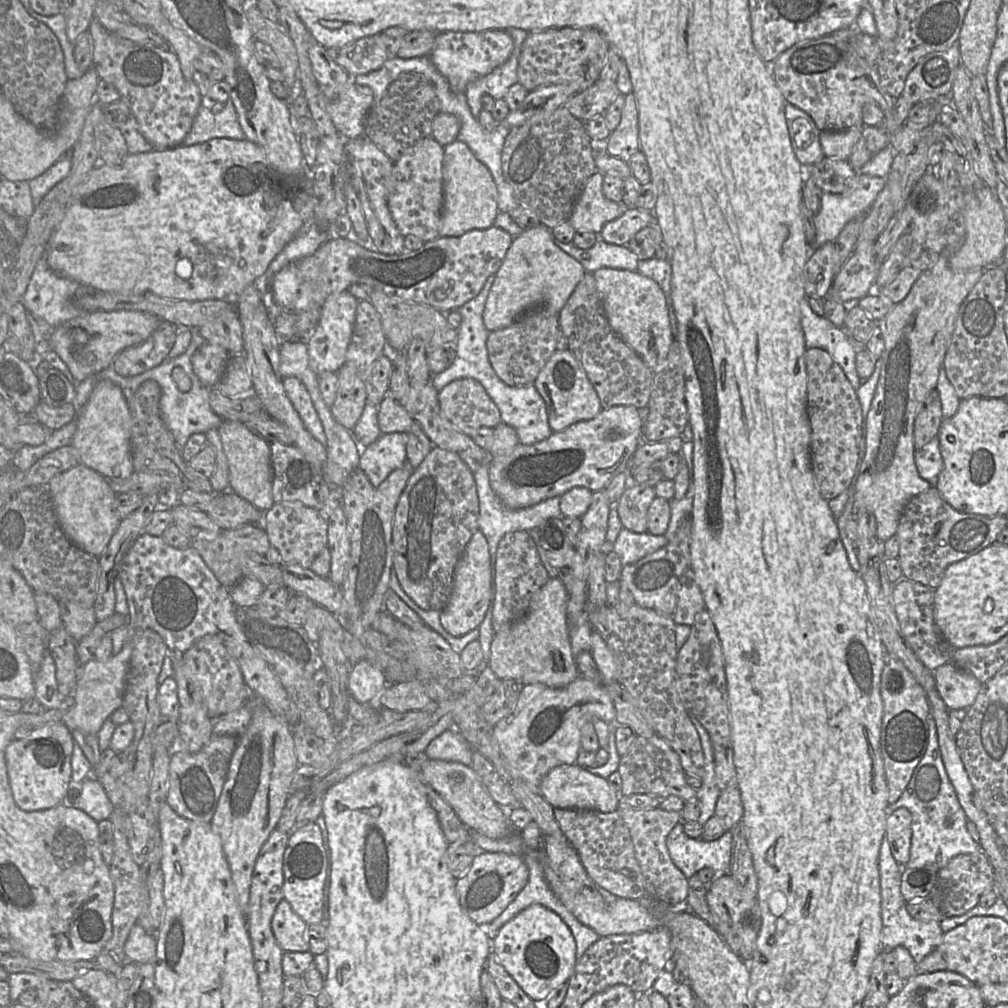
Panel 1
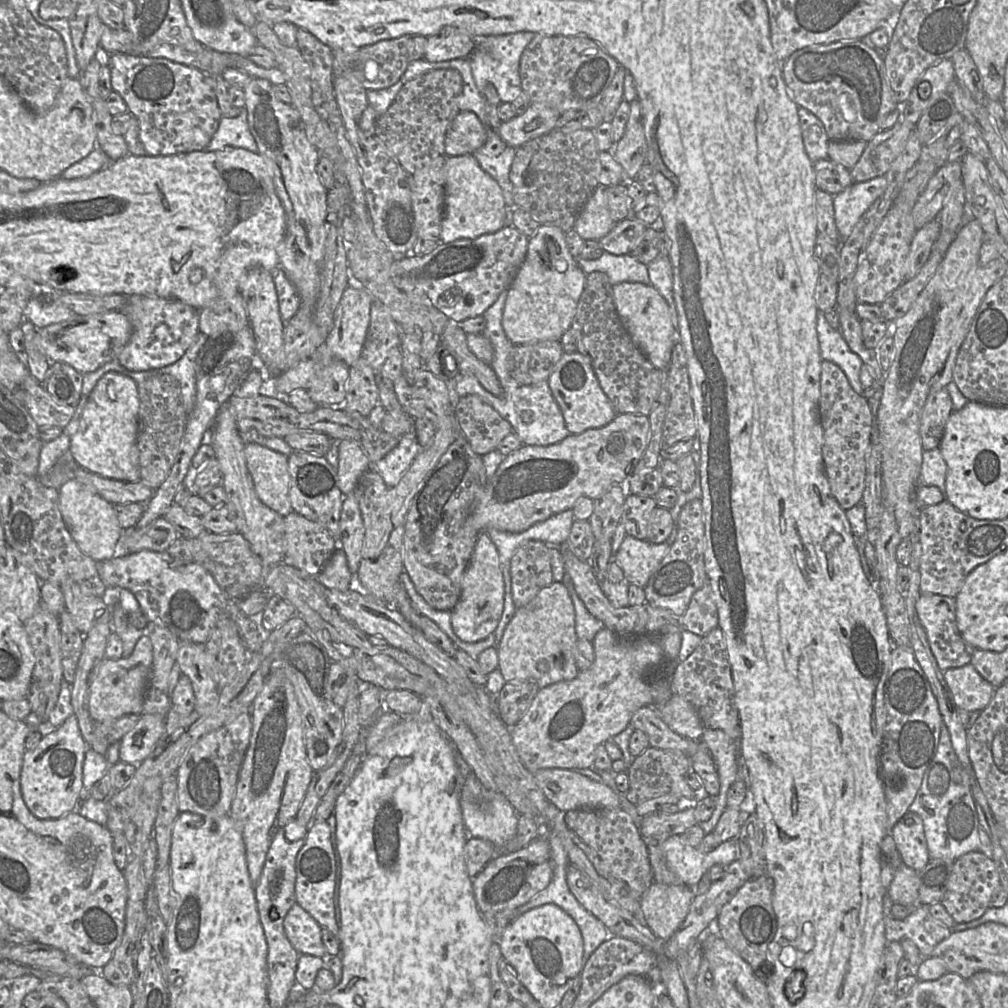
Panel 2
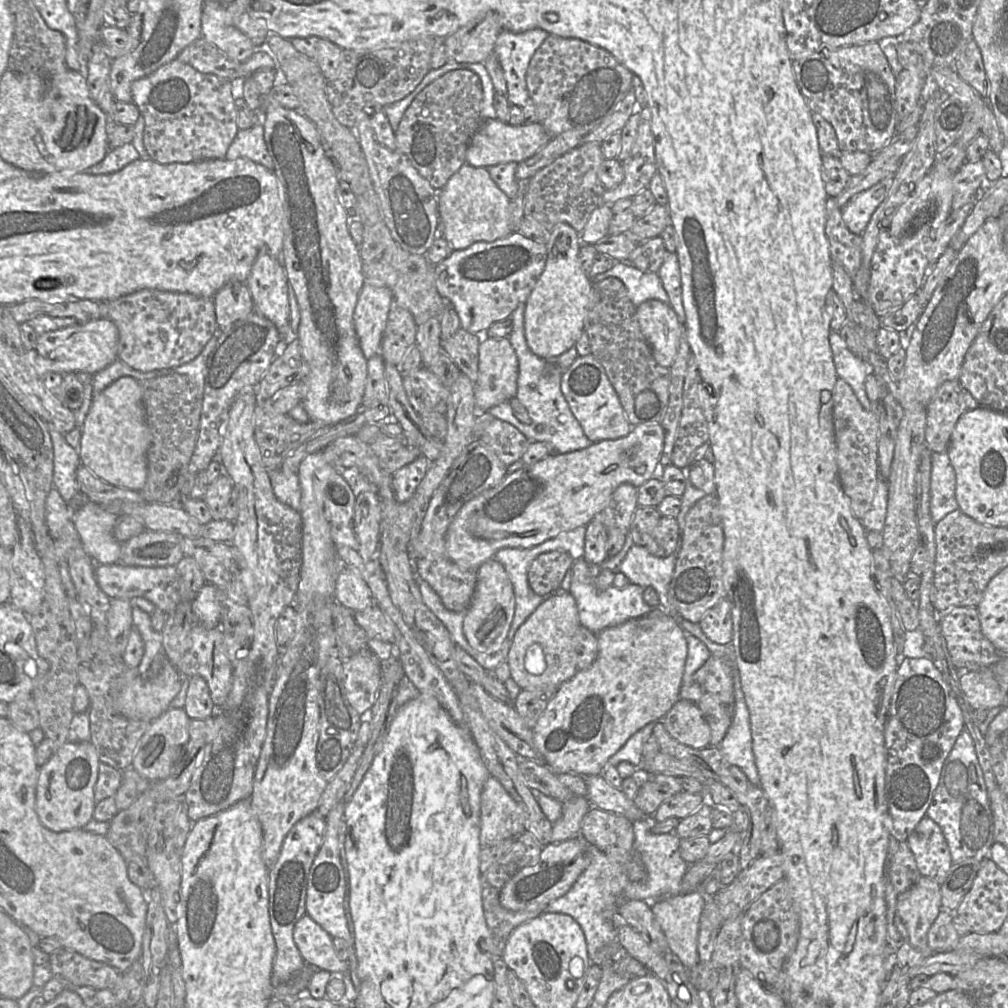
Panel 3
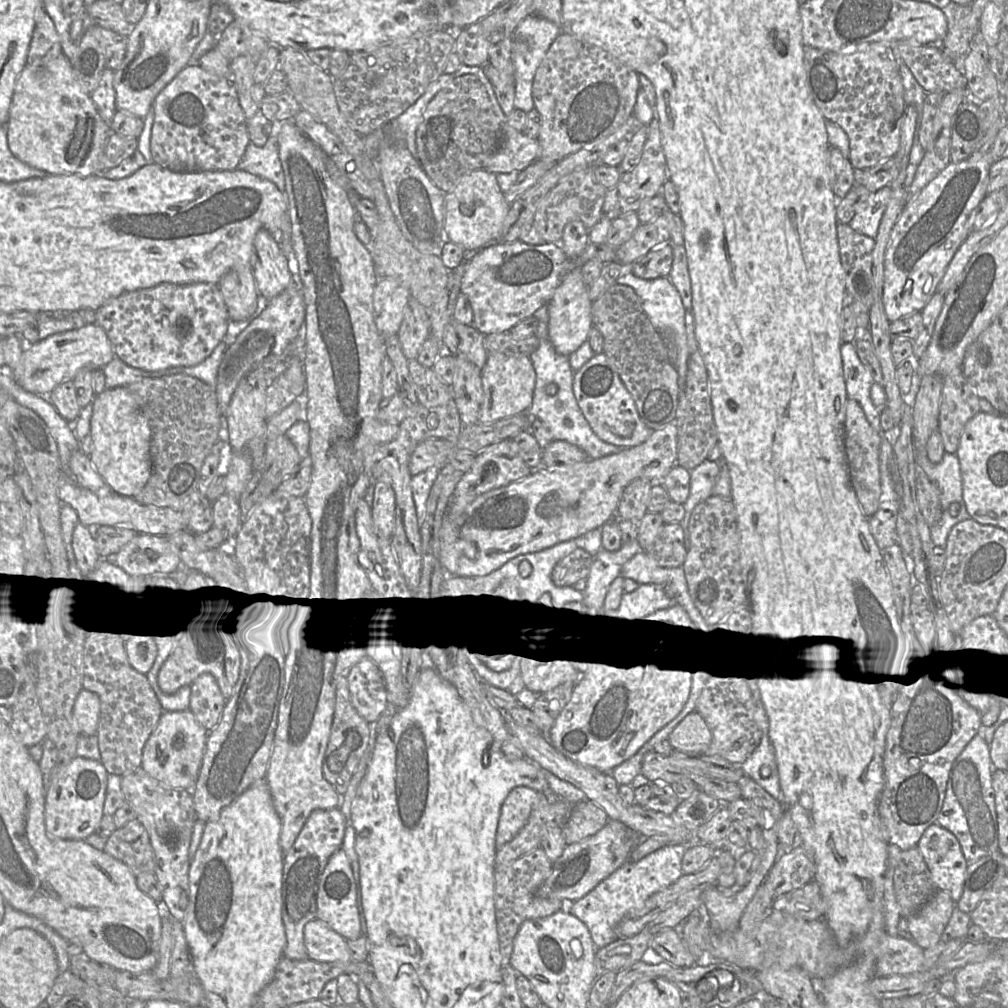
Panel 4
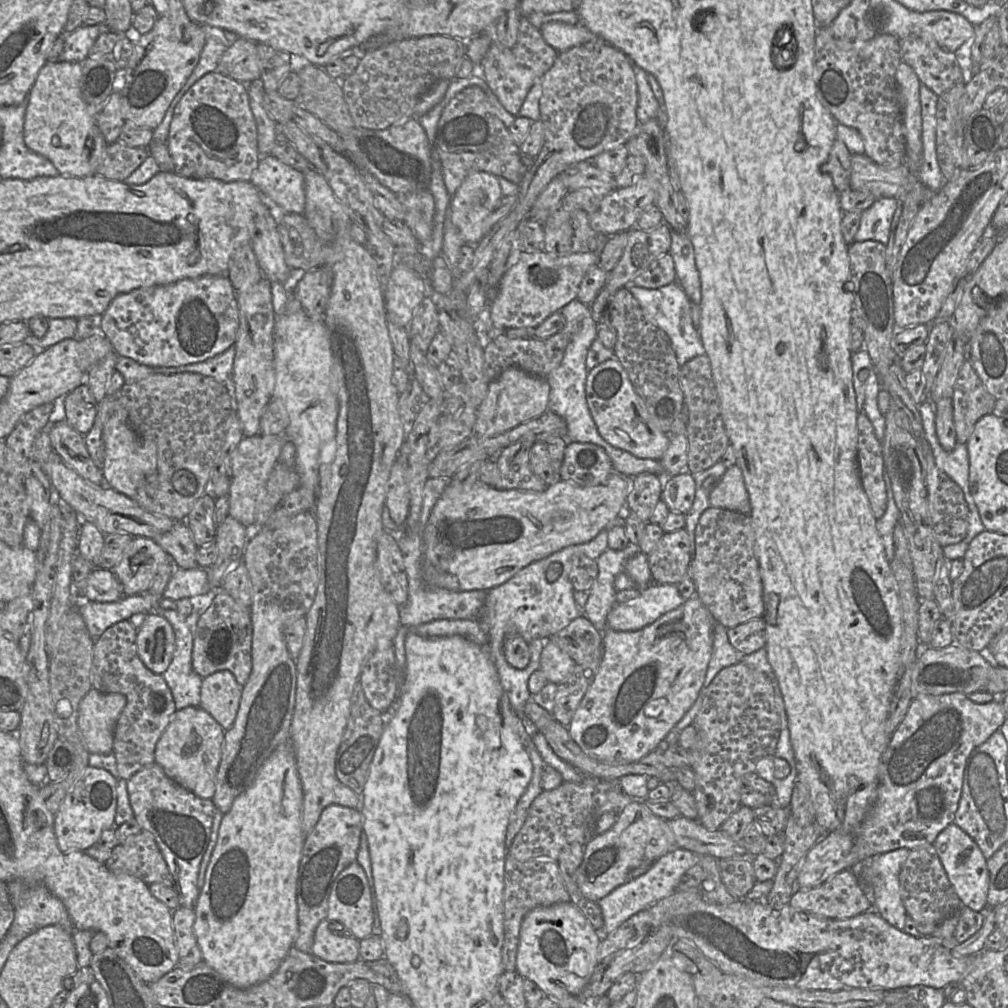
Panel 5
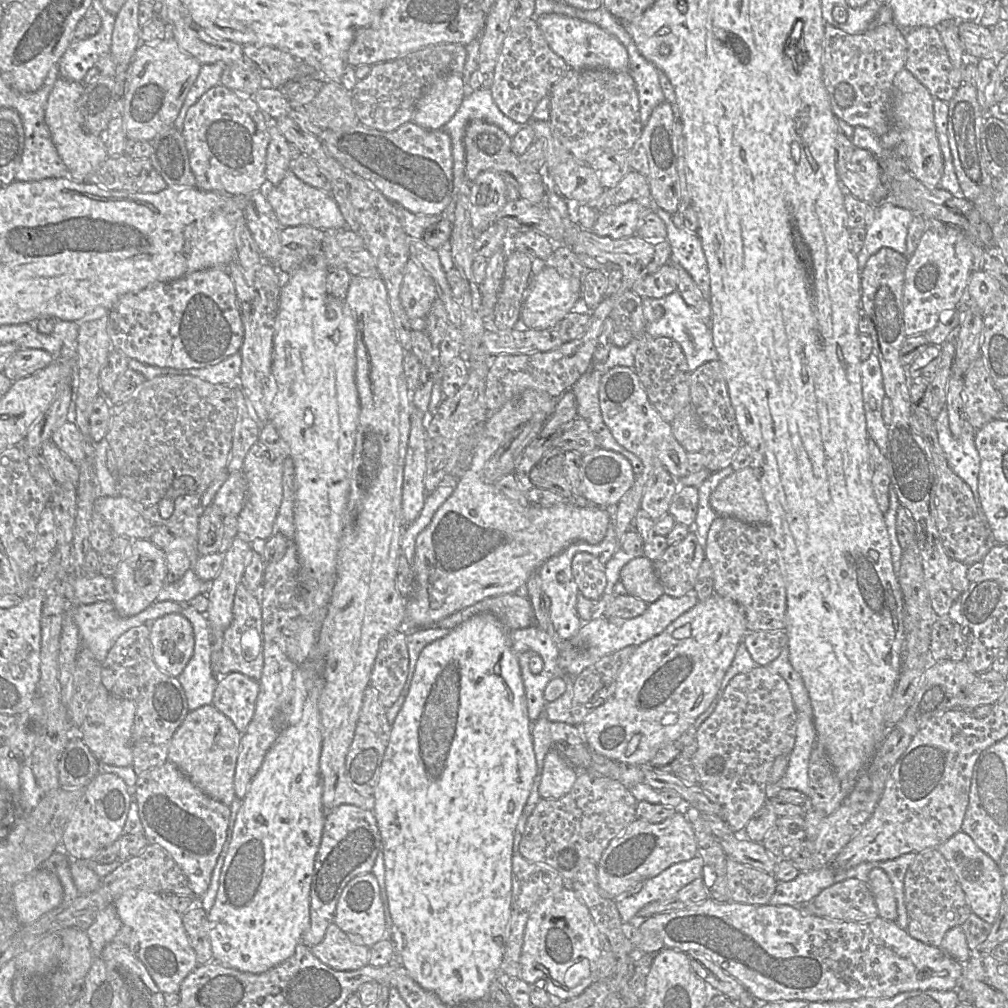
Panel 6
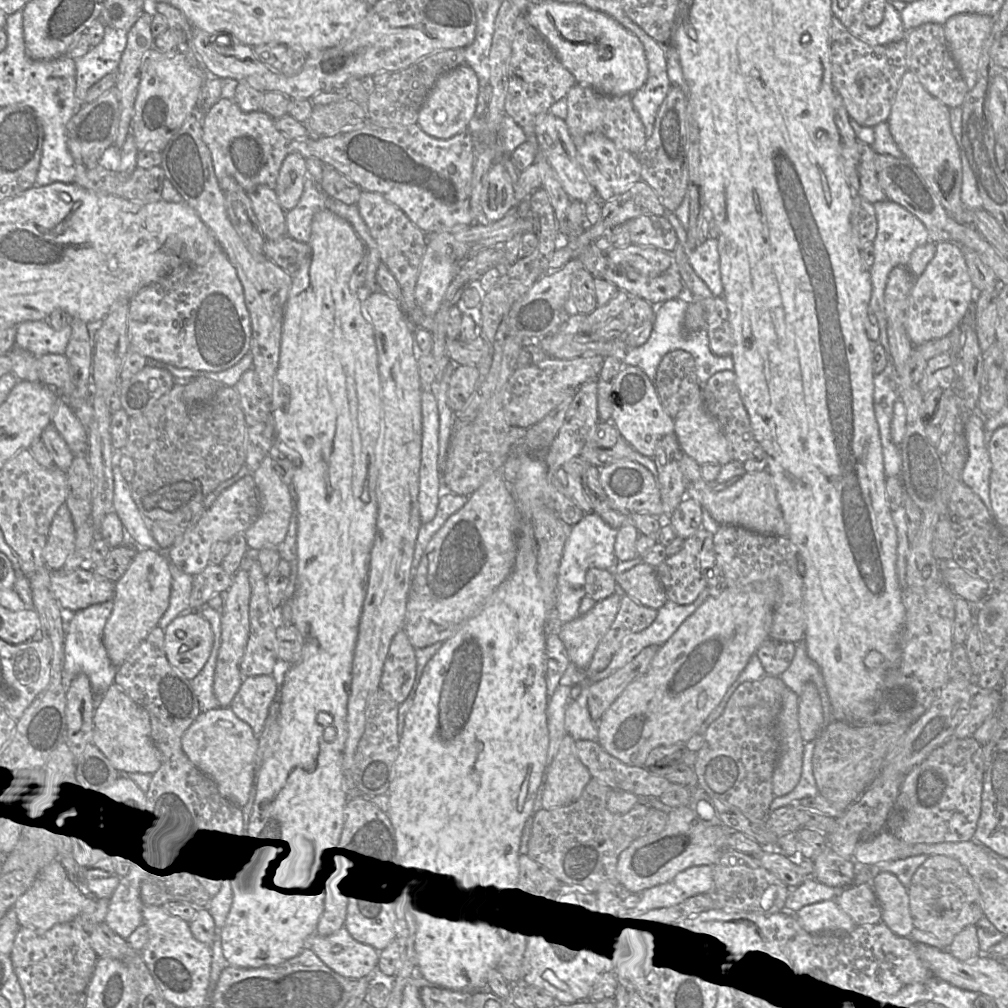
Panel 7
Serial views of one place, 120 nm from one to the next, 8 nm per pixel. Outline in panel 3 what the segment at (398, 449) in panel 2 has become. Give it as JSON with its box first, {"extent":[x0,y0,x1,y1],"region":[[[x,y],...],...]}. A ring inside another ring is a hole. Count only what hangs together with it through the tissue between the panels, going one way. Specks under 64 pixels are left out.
{"extent":[392,455,430,503],"region":[[[421,455],[392,474],[392,486],[398,502],[403,503],[412,498],[430,463],[425,455]]]}

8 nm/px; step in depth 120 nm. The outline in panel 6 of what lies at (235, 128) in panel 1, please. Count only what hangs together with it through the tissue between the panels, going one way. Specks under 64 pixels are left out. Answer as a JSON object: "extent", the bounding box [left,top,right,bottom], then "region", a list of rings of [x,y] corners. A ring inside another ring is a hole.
{"extent":[265,170,347,230],"region":[[[291,170],[277,185],[268,185],[265,196],[272,205],[282,227],[309,225],[323,230],[347,228],[344,217],[330,193],[315,188],[297,177]]]}

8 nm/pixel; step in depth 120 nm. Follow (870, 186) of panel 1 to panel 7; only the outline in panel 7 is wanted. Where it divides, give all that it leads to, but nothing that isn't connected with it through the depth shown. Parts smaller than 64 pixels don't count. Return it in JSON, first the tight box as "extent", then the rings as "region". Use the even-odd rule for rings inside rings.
{"extent":[869,199,932,352],"region":[[[886,199],[874,204],[878,230],[873,242],[875,253],[874,263],[869,269],[872,294],[869,302],[870,311],[876,316],[879,324],[878,342],[886,352],[889,352],[887,336],[887,320],[885,315],[884,294],[890,272],[897,266],[907,266],[912,252],[929,242],[932,242],[925,225],[912,213],[898,203]]]}

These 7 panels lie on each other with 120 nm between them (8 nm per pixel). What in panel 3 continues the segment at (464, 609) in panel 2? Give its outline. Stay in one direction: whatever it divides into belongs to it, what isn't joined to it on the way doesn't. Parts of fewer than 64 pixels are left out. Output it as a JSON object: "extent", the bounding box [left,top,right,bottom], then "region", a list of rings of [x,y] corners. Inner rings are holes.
{"extent":[463,558,515,654],"region":[[[494,558],[480,565],[476,574],[476,587],[470,605],[466,609],[463,632],[475,650],[494,654],[501,649],[514,617],[515,594],[513,585],[503,565]]]}

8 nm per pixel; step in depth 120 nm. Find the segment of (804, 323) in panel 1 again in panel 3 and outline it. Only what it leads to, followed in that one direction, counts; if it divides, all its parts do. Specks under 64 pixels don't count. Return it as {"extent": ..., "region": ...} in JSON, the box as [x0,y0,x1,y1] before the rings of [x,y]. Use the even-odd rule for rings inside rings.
{"extent":[829,330,874,411],"region":[[[831,330],[829,343],[838,377],[849,384],[862,407],[872,411],[872,401],[868,399],[865,391],[866,377],[874,375],[872,365],[855,356],[838,332]]]}

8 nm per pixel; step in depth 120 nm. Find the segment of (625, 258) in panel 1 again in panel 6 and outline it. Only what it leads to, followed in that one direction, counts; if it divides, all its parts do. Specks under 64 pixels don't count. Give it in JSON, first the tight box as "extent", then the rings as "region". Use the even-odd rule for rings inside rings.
{"extent":[642,291,718,372],"region":[[[678,291],[658,299],[642,298],[642,306],[646,331],[655,337],[668,337],[674,340],[683,351],[690,372],[706,362],[718,359],[710,327],[685,303]]]}

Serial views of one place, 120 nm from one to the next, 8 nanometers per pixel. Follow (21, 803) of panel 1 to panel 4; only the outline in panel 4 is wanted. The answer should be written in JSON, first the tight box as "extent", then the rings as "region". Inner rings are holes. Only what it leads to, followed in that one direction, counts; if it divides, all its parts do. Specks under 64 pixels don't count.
{"extent":[45,756,108,840],"region":[[[76,756],[64,768],[46,776],[45,827],[50,837],[85,840],[97,832],[104,816],[108,772],[100,761]]]}

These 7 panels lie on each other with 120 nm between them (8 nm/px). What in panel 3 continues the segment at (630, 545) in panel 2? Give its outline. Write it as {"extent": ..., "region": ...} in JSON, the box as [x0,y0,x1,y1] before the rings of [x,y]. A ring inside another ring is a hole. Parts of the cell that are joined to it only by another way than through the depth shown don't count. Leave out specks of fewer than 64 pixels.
{"extent":[617,544,676,614],"region":[[[634,544],[627,552],[617,571],[623,573],[629,579],[630,583],[644,588],[652,587],[659,596],[660,606],[668,610],[665,613],[673,614],[673,611],[667,603],[667,592],[674,571],[675,562],[676,554],[660,558],[652,555],[645,546]]]}

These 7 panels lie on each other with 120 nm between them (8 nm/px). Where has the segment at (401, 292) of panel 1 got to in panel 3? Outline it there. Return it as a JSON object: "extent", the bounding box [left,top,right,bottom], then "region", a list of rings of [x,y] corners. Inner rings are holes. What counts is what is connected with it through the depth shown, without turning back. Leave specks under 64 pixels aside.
{"extent":[433,231,547,336],"region":[[[517,231],[493,242],[475,242],[468,248],[453,250],[449,257],[433,266],[436,287],[446,303],[457,312],[461,328],[483,336],[488,328],[498,321],[505,321],[520,304],[524,304],[535,283],[542,274],[547,261],[547,247]]]}

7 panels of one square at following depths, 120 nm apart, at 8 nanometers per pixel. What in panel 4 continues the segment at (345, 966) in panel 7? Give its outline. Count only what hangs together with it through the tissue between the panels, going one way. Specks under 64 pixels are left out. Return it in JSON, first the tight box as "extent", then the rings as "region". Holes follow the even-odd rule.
{"extent":[304,918,360,963],"region":[[[318,918],[304,928],[304,943],[308,958],[328,963],[360,963],[351,957],[347,940]]]}

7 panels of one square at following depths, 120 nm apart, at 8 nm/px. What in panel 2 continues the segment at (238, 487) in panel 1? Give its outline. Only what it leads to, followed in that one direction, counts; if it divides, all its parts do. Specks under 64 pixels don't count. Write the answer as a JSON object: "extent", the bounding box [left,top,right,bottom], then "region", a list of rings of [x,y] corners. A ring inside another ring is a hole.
{"extent":[245,443,294,516],"region":[[[246,443],[245,459],[258,498],[282,516],[294,512],[289,497],[287,456],[258,443]]]}

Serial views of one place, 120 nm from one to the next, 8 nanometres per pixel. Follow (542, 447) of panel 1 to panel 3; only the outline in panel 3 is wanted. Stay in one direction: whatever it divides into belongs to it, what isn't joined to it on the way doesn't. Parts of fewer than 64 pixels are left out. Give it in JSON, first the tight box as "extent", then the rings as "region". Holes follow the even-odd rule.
{"extent":[446,424,665,570],"region":[[[659,424],[633,426],[630,433],[615,440],[602,440],[589,447],[568,453],[554,452],[546,458],[518,469],[509,470],[495,487],[466,502],[455,515],[446,532],[446,551],[459,567],[476,570],[503,548],[532,548],[562,532],[586,527],[608,505],[614,490],[621,484],[639,487],[659,477],[665,431]]]}

